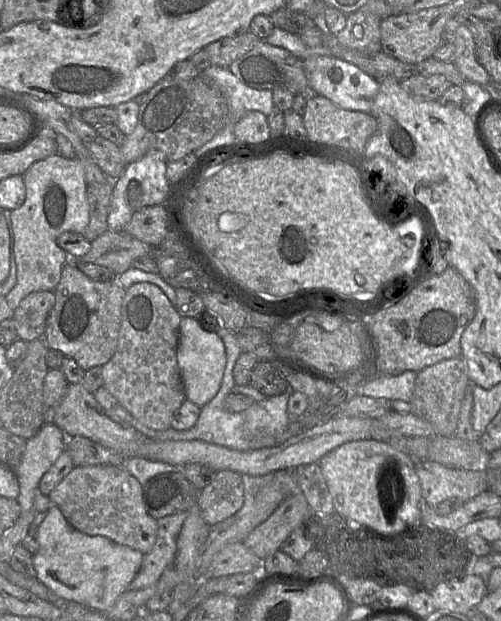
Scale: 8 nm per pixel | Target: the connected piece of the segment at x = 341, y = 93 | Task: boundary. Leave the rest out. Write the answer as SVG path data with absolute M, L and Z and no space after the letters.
M312 56L303 60L309 86L314 94L324 96L339 107L372 113L380 82L356 65L333 56Z

